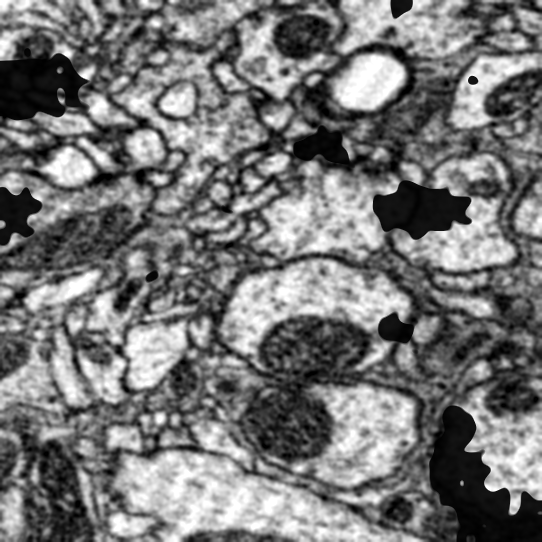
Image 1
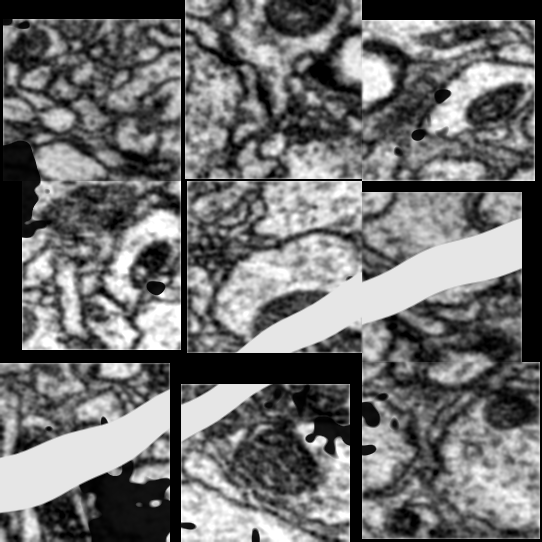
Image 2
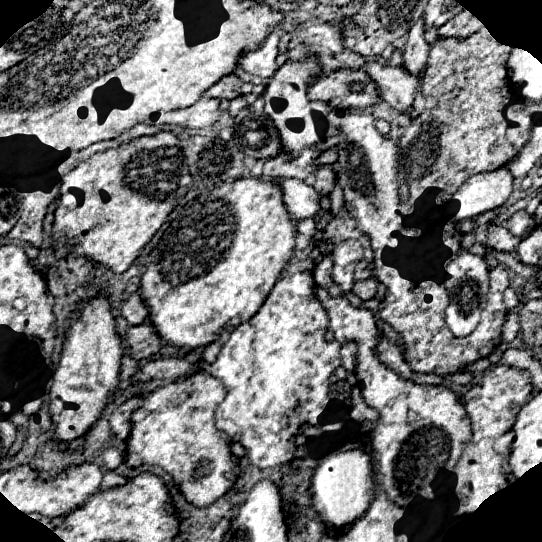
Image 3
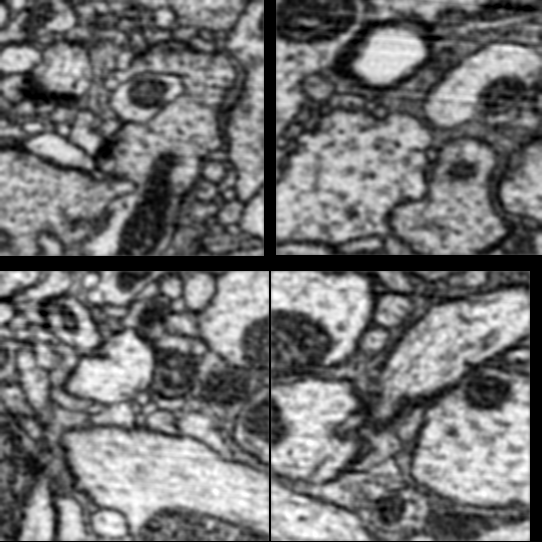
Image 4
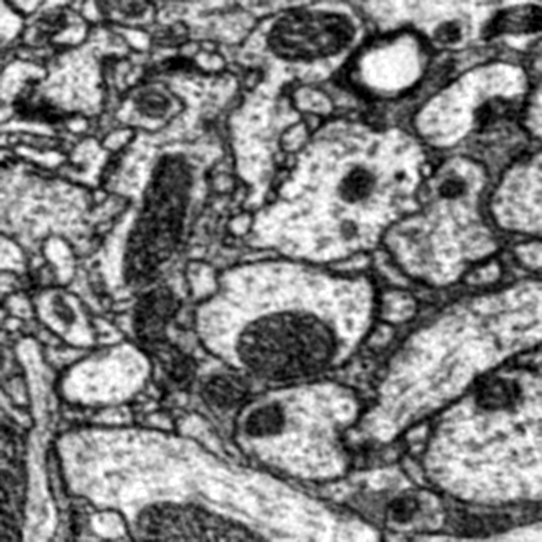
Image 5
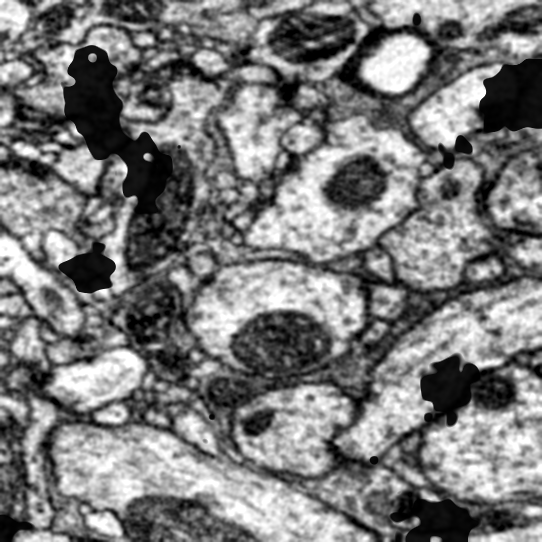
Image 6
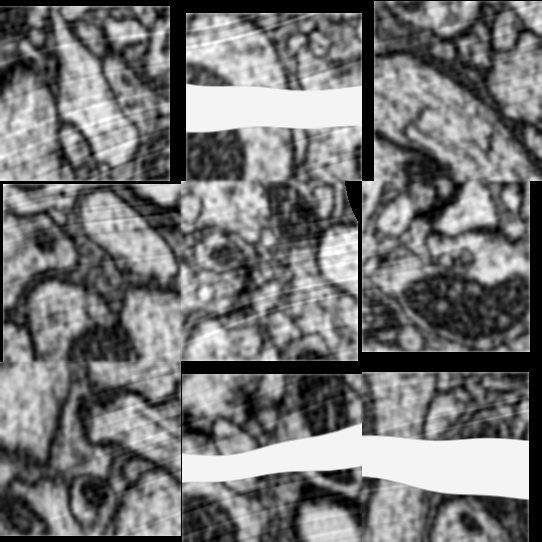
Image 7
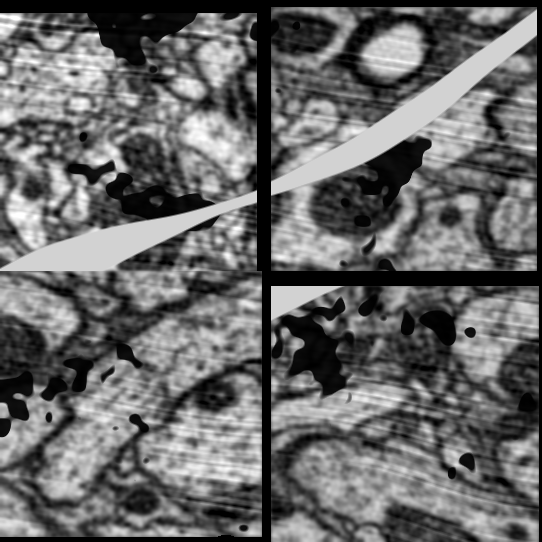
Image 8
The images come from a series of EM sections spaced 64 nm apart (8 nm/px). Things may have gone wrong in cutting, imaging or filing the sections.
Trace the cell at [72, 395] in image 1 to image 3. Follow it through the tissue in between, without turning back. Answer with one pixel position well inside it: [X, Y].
[396, 85]

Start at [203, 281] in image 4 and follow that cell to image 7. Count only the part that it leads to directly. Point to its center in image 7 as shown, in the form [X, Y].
[268, 20]

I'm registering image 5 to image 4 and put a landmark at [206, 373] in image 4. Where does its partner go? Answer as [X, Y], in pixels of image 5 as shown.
[208, 375]

